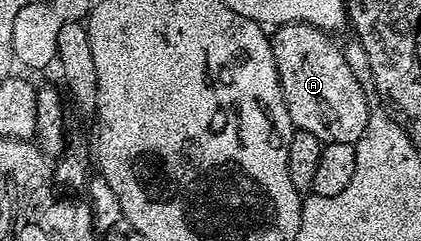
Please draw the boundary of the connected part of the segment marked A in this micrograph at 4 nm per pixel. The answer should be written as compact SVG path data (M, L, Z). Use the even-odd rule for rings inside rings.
M284 23L275 31L278 32L273 32L270 44L272 45L272 53L276 57L276 69L278 70L280 85L282 86L282 92L284 93L284 105L288 109L288 117L294 122L295 128L300 131L312 133L323 145L327 143L357 143L360 137L364 137L364 129L366 128L366 122L368 121L368 117L372 110L372 104L366 100L367 88L360 81L356 81L356 73L352 73L352 69L348 65L345 50L343 50L341 46L337 47L337 45L330 40L333 38L331 38L327 32L322 31L318 27L308 25L307 23Z

